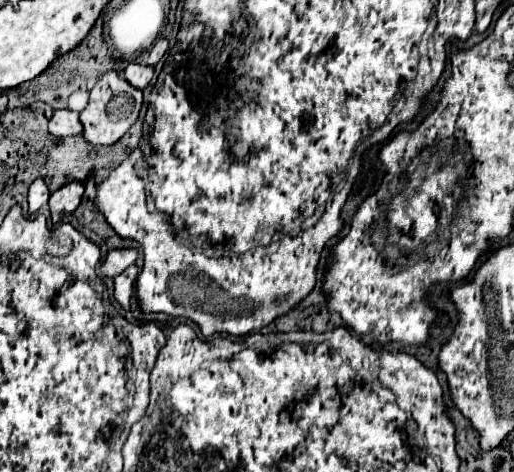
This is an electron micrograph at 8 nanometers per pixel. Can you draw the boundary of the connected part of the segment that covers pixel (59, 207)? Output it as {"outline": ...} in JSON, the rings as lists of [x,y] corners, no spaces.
{"outline":[[[73,181],[73,183],[59,187],[55,193],[51,193],[51,197],[49,197],[51,221],[59,223],[63,219],[63,215],[73,213],[77,209],[77,205],[81,203],[83,191],[85,191],[83,185],[79,181]]]}

